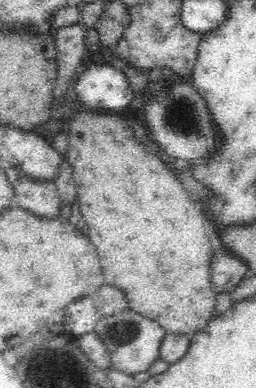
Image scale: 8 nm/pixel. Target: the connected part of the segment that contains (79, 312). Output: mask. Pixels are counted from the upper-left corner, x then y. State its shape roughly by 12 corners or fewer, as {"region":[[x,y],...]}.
{"region":[[92,296],[67,307],[64,333],[93,332],[102,318]]}

